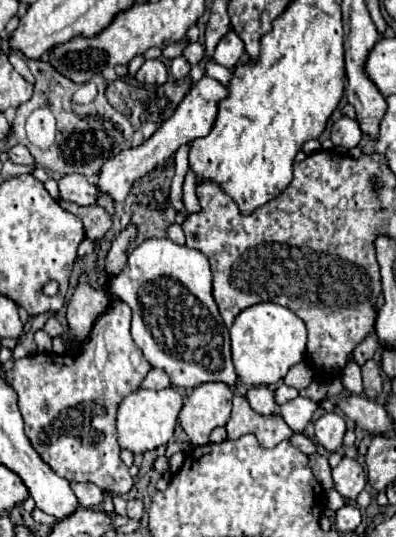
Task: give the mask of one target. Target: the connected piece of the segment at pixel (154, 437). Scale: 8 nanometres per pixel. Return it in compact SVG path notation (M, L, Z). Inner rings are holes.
M176 386L164 390L146 390L146 388L134 390L130 396L122 400L118 408L116 428L118 428L120 446L134 454L164 446L174 434L174 426L180 410L182 410L182 394L178 392Z

